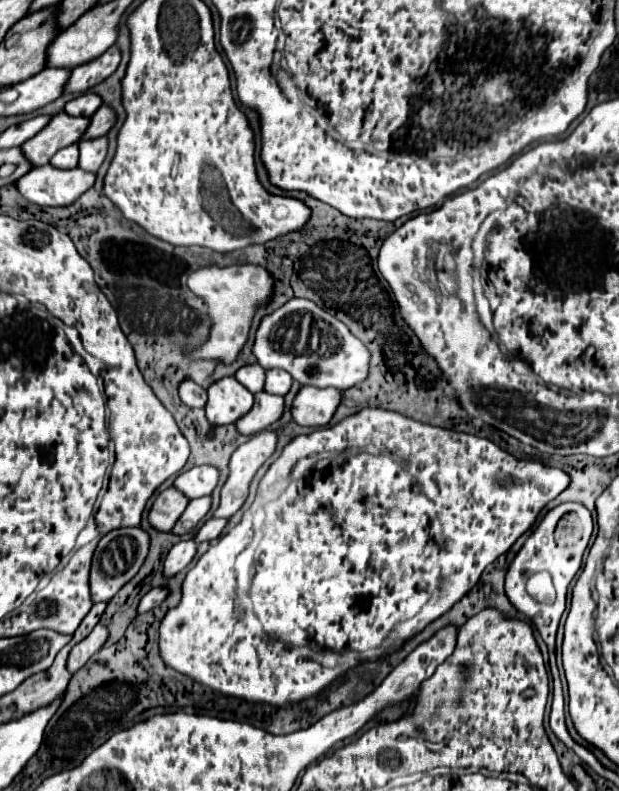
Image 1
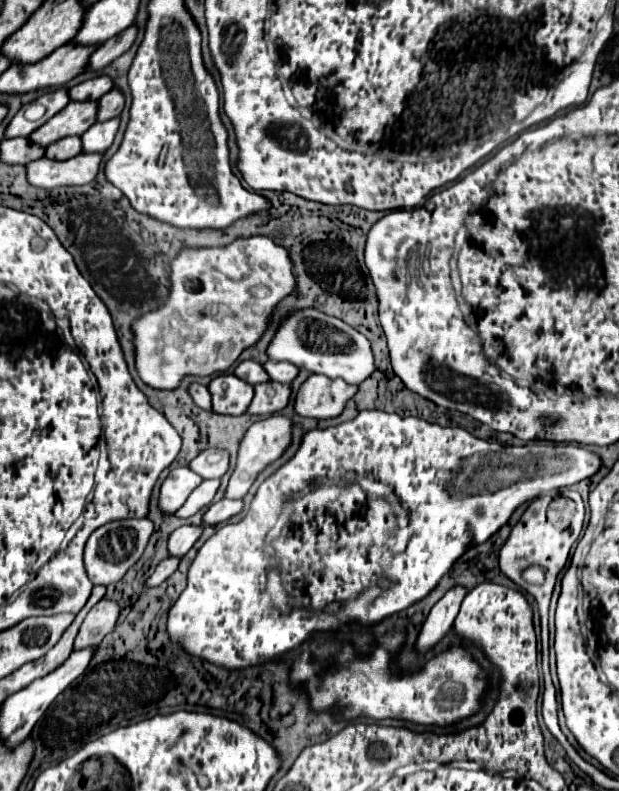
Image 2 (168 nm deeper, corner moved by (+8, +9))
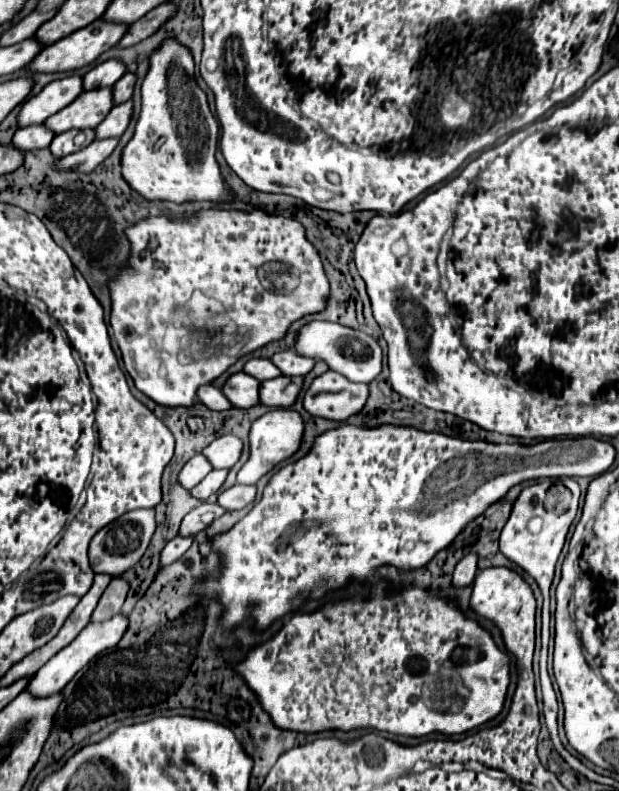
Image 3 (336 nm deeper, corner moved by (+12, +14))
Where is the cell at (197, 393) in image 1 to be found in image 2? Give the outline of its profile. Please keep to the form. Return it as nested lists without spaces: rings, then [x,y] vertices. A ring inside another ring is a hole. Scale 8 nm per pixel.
[[[193,382],[193,384],[189,386],[189,390],[187,390],[187,392],[191,394],[193,402],[195,402],[199,408],[211,410],[211,394],[209,394],[209,390],[207,390],[203,384],[197,384],[197,382]]]

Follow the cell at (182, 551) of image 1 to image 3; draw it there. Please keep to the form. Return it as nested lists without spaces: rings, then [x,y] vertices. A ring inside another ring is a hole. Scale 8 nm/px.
[[[199,503],[191,513],[185,515],[179,535],[197,535],[199,531],[203,531],[211,521],[219,519],[221,515],[225,515],[225,509],[217,503]]]

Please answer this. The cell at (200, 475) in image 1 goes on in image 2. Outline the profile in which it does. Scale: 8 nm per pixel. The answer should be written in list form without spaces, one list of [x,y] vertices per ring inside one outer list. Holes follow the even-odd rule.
[[[219,448],[203,450],[197,458],[189,462],[189,468],[195,470],[195,474],[201,474],[203,480],[221,478],[227,472],[227,466],[229,466],[229,454],[227,450],[219,450]]]

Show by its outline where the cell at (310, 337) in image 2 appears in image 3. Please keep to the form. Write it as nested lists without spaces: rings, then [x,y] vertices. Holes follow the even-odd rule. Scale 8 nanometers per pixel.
[[[311,321],[301,329],[295,351],[305,357],[323,359],[329,365],[329,369],[345,375],[349,381],[355,381],[355,383],[371,383],[381,373],[381,367],[383,367],[383,351],[379,343],[373,337],[361,331],[343,327],[339,323]]]

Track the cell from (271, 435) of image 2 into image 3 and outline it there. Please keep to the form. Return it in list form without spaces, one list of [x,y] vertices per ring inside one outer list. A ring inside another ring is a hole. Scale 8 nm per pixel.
[[[275,409],[265,413],[263,417],[259,417],[253,425],[251,425],[251,433],[249,433],[249,441],[251,441],[251,457],[249,461],[241,467],[241,471],[237,473],[237,483],[243,485],[253,485],[257,483],[265,473],[269,473],[275,465],[279,465],[281,461],[289,459],[301,445],[303,441],[303,419],[297,411],[293,409]]]

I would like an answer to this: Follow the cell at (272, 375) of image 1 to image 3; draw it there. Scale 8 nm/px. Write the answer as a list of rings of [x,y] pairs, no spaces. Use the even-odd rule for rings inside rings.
[[[281,351],[271,357],[283,375],[307,375],[315,367],[315,359],[297,355],[295,351]]]

